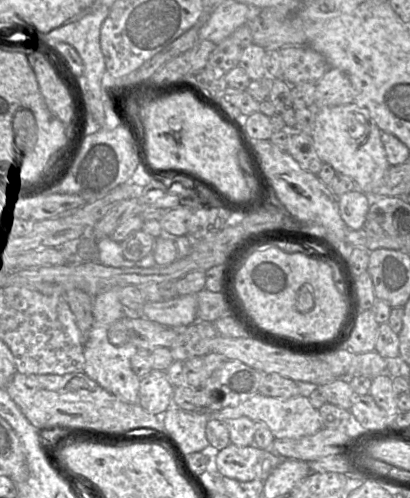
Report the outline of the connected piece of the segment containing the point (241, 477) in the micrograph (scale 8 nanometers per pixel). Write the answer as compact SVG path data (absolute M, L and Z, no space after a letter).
M231 443L216 452L216 472L223 477L239 481L264 481L282 460L289 459L281 458L271 449L260 449L255 445L237 446Z

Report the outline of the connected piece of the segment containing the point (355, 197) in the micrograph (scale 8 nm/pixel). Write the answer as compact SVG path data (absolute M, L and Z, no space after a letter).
M354 190L337 197L340 216L351 230L364 227L365 218L372 203L372 197L360 190Z

